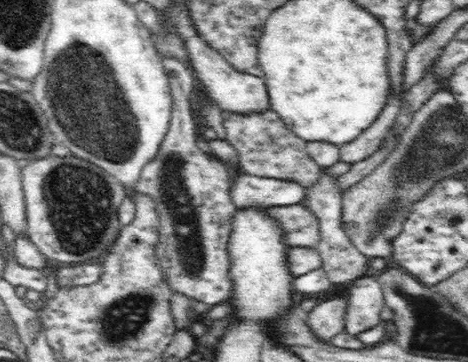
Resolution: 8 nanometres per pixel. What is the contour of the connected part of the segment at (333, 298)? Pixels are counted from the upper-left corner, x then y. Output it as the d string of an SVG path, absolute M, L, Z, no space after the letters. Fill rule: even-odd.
M330 293L323 296L311 313L304 316L311 330L315 332L319 340L328 342L330 337L344 329L346 319L347 296Z

